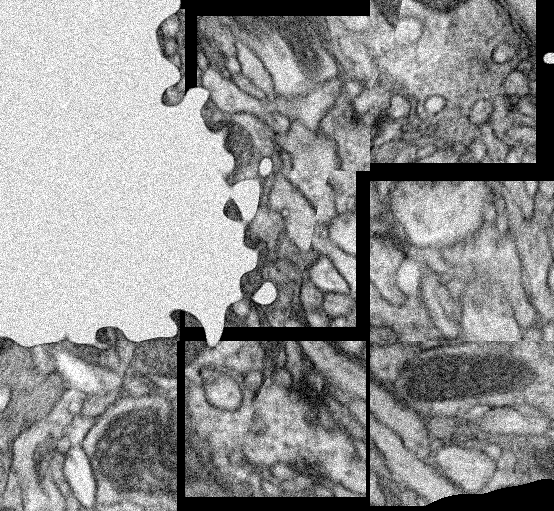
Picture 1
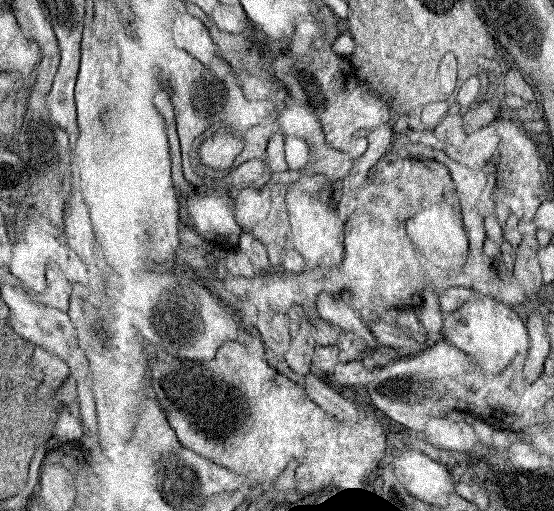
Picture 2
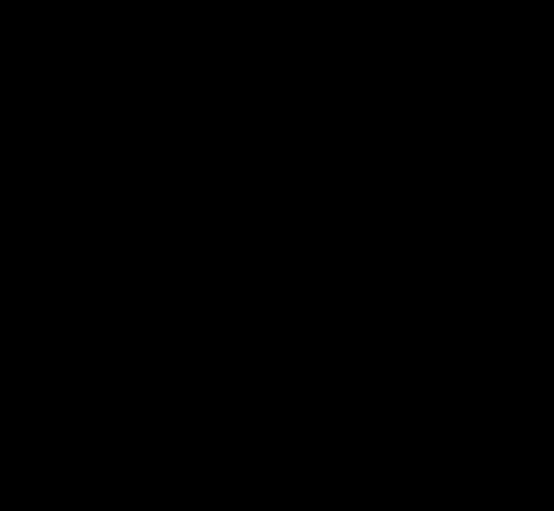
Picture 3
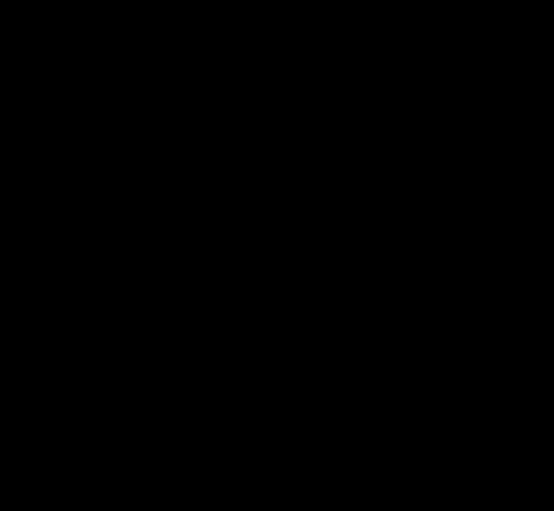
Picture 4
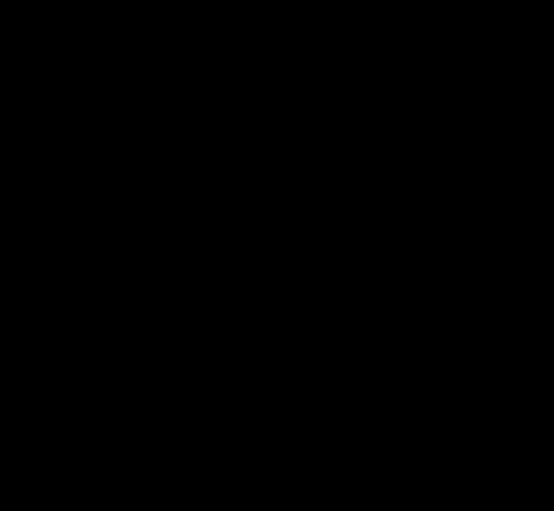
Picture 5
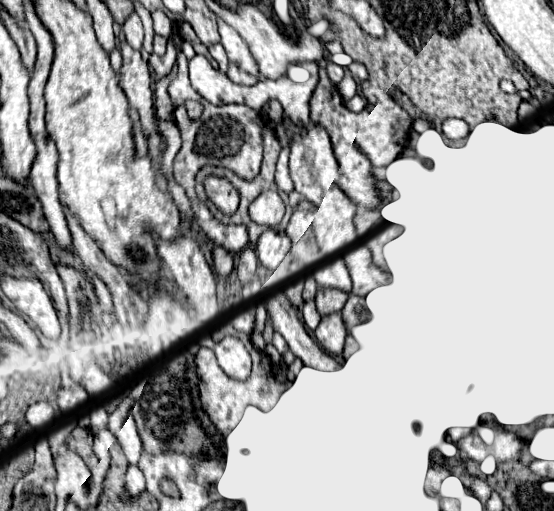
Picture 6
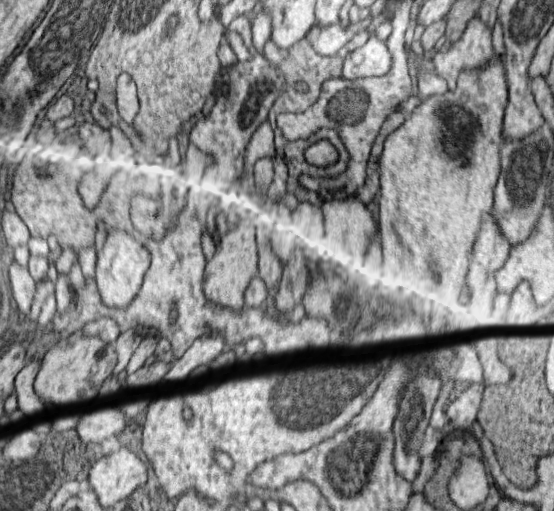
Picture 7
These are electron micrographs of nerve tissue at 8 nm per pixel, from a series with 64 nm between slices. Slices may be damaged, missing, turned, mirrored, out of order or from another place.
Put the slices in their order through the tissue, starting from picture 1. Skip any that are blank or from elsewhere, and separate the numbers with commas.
1, 6, 2, 7

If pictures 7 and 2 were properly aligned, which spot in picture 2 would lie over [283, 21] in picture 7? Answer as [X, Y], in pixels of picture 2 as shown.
[273, 5]

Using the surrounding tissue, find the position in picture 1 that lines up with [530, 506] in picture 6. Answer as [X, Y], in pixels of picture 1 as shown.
[542, 465]

